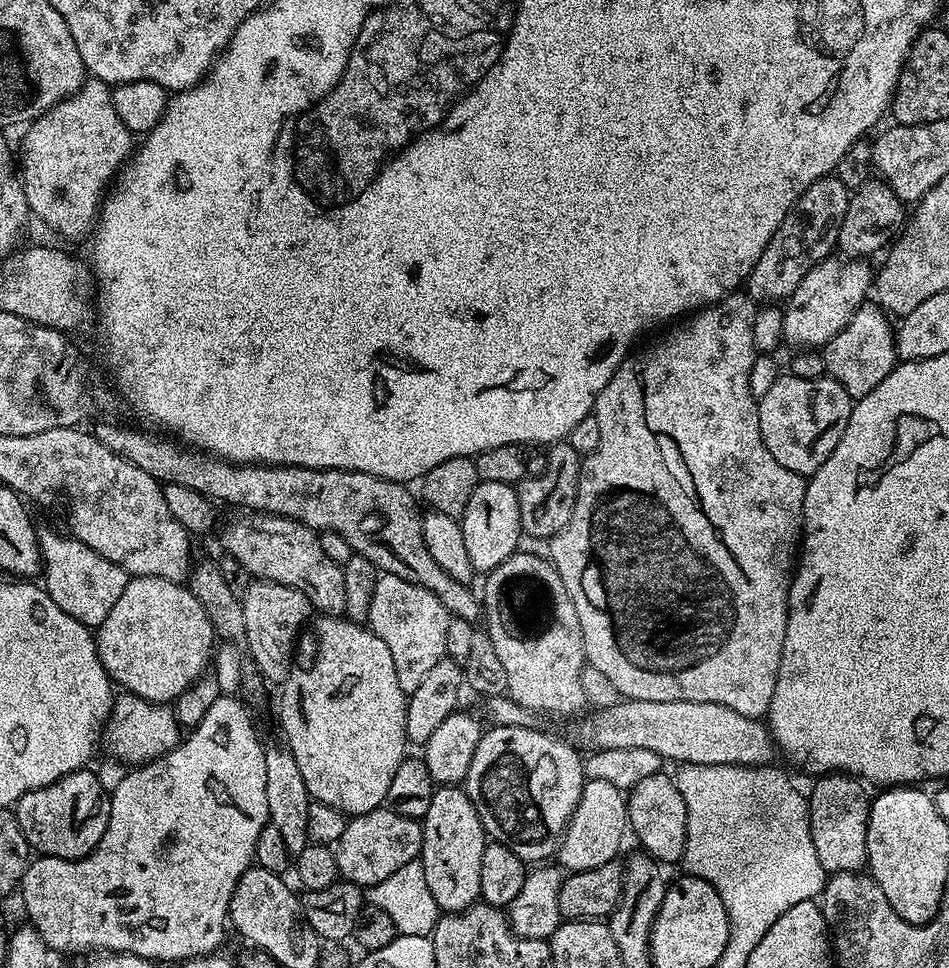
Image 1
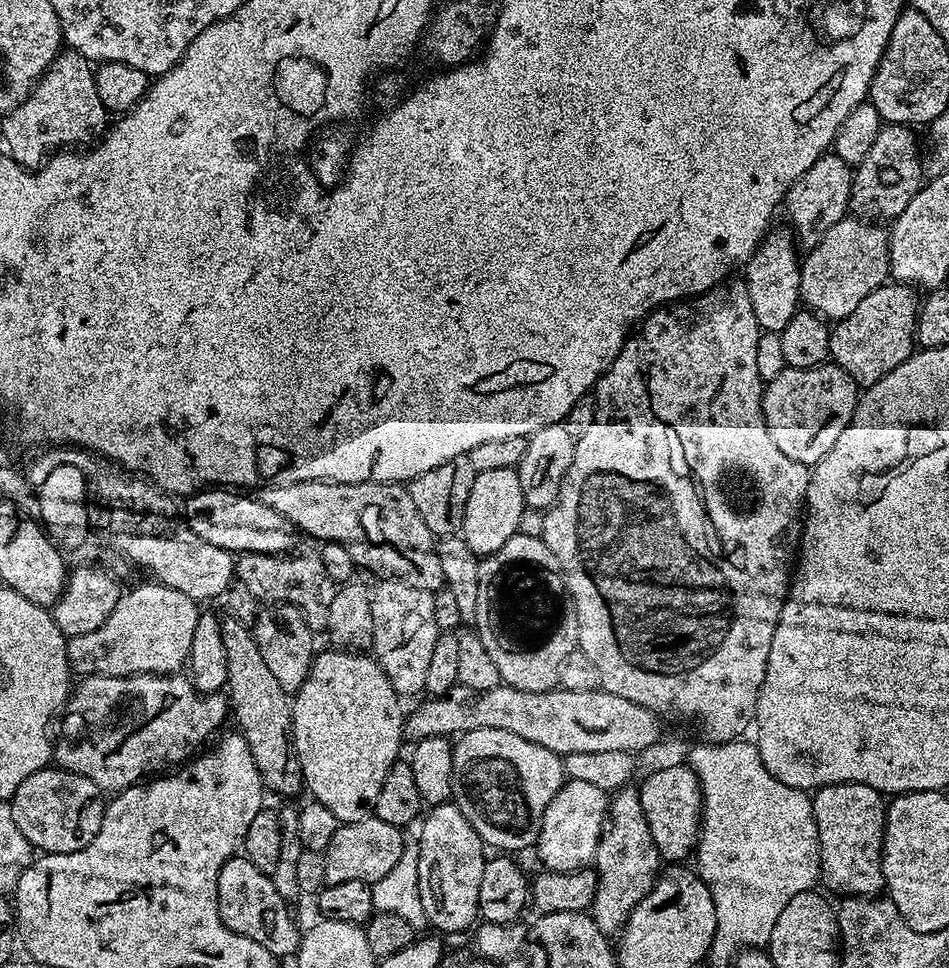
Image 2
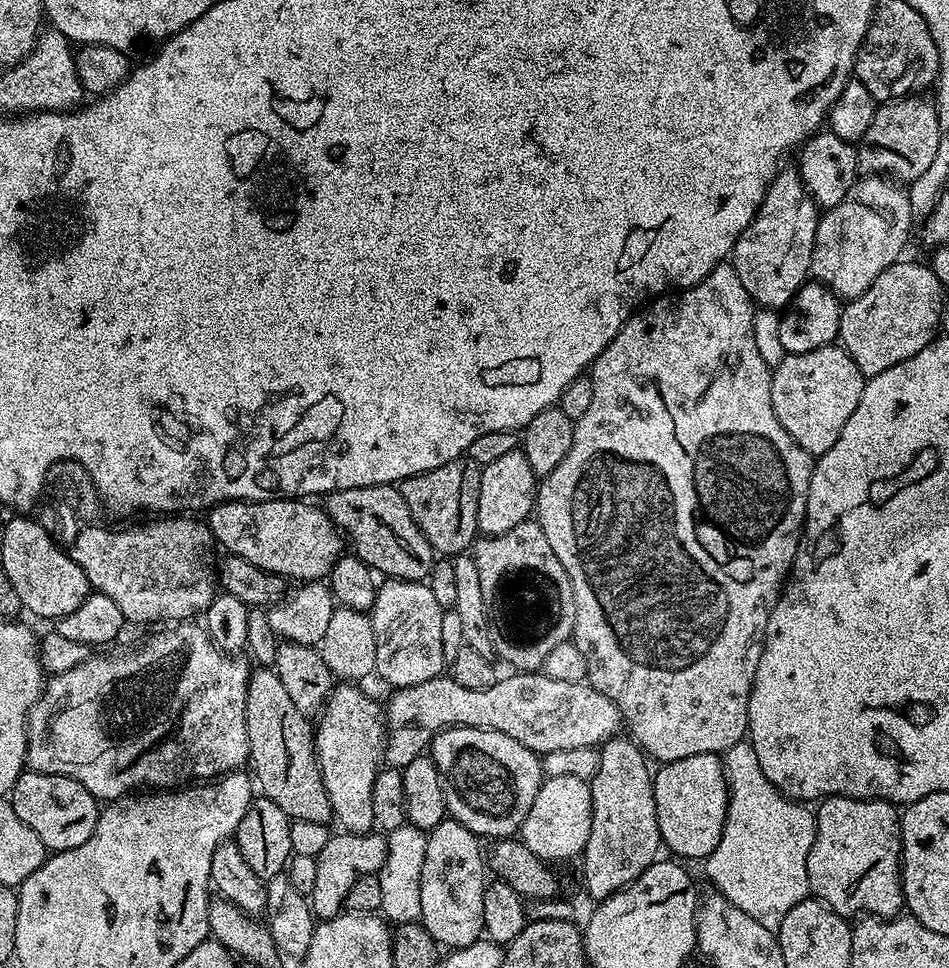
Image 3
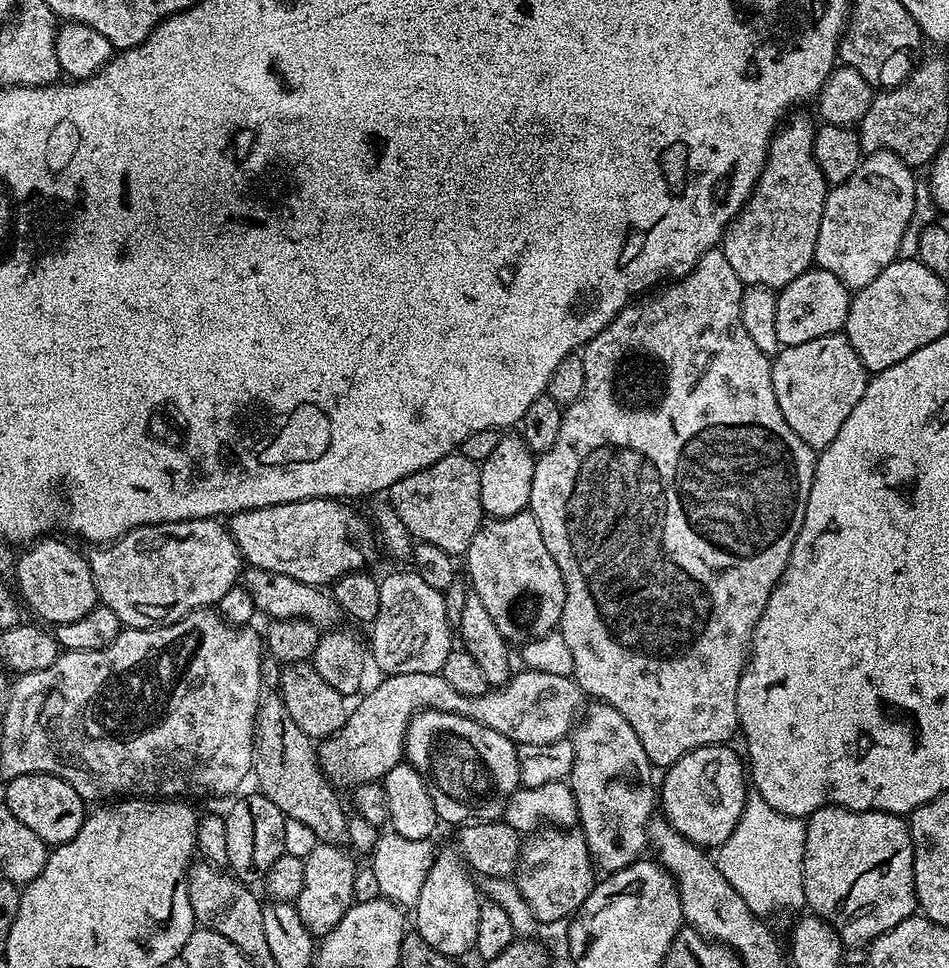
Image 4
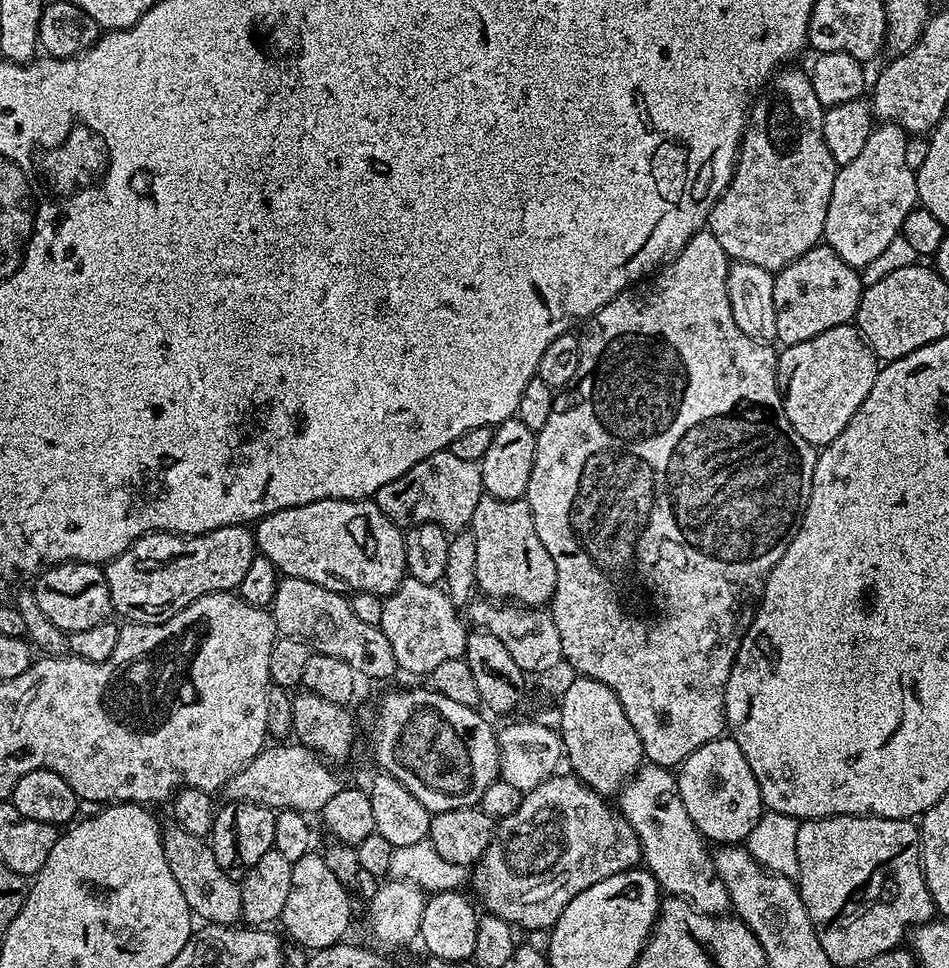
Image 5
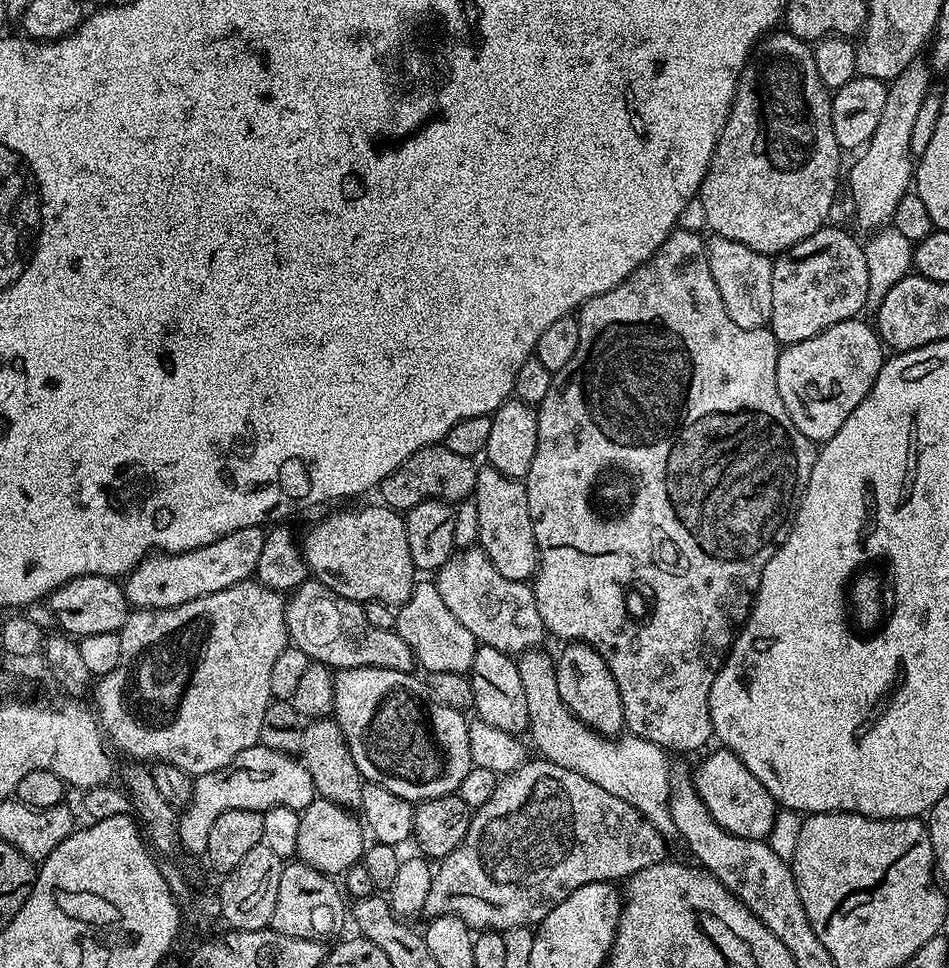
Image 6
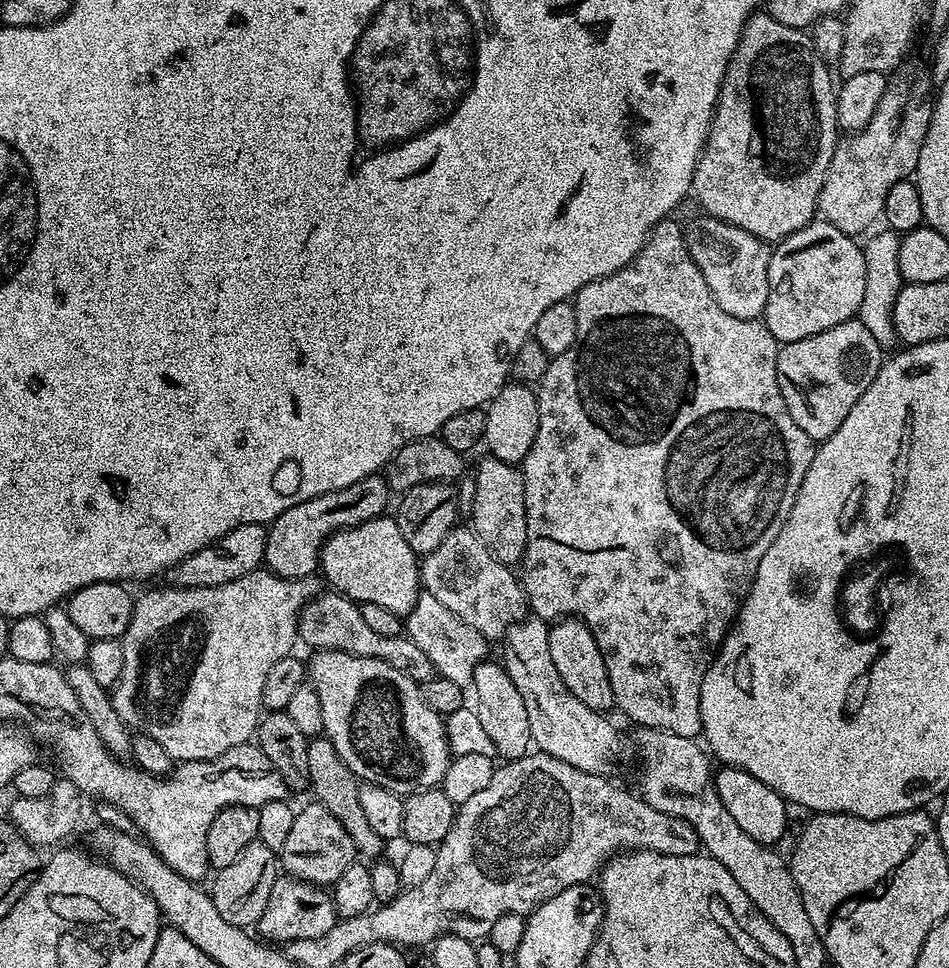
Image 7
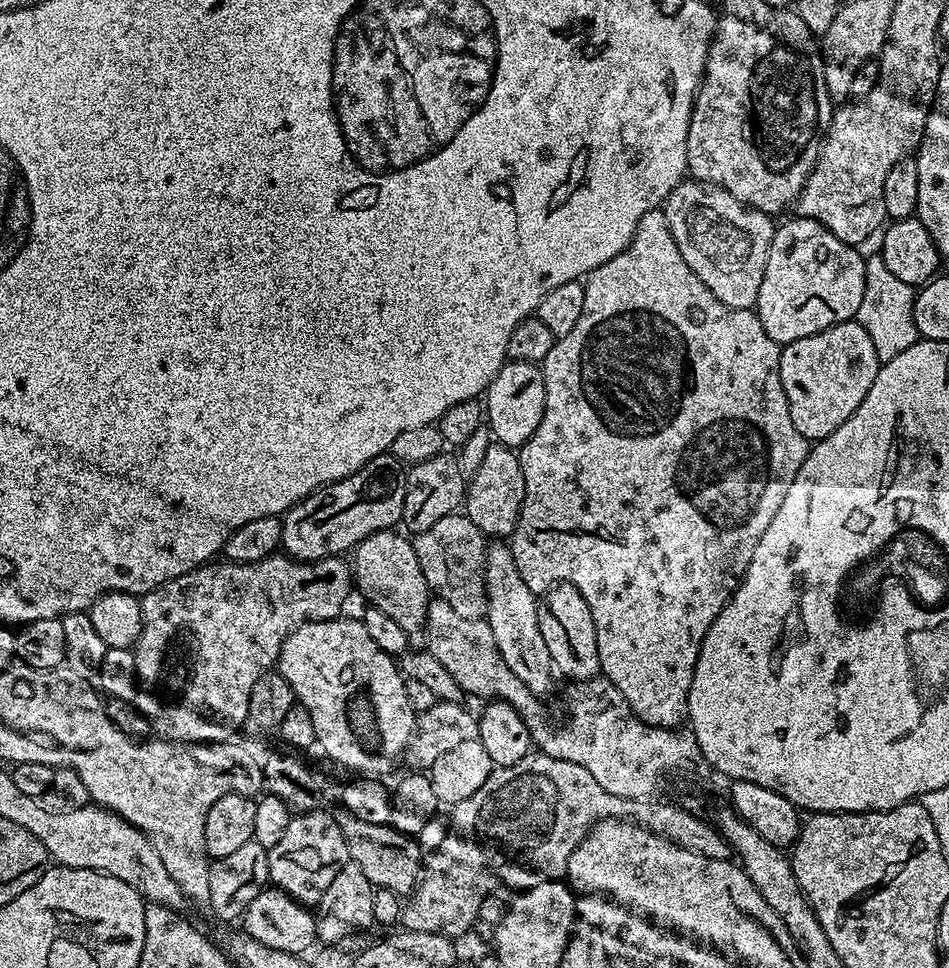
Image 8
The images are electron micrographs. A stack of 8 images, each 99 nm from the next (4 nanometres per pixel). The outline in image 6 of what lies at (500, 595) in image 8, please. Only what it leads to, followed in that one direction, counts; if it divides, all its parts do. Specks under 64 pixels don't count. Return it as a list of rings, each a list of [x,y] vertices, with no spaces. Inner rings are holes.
[[[529,650],[519,653],[516,660],[518,675],[522,677],[522,690],[526,690],[526,710],[528,711],[528,732],[536,743],[536,748],[543,759],[554,762],[566,770],[574,770],[574,774],[582,774],[582,778],[590,778],[594,786],[602,786],[606,794],[614,794],[614,798],[622,798],[622,802],[630,802],[665,838],[675,833],[676,826],[672,821],[672,811],[668,809],[668,798],[672,794],[673,769],[668,769],[669,757],[665,749],[654,742],[644,740],[640,736],[631,734],[621,735],[619,738],[609,738],[588,728],[562,702],[562,694],[558,694],[556,681],[556,666],[553,657],[547,656],[544,650]]]

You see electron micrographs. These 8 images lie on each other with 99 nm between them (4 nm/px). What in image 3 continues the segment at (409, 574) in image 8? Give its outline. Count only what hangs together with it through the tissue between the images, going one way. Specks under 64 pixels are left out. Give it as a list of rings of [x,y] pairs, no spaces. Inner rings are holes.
[[[277,498],[274,500],[228,500],[217,504],[207,513],[206,523],[217,545],[224,544],[224,552],[242,558],[262,570],[283,576],[292,582],[320,582],[338,562],[346,544],[342,533],[323,507],[316,508],[312,502],[300,498]]]

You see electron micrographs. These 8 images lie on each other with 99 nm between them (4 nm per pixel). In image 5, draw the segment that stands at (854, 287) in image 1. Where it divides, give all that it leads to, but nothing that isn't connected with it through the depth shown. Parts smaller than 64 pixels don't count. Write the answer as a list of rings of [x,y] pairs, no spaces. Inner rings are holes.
[[[891,122],[881,123],[873,129],[858,157],[837,169],[823,239],[827,247],[834,249],[843,261],[858,270],[876,259],[896,236],[901,235],[902,222],[910,210],[917,207],[916,173],[906,161],[907,139],[908,134],[903,128]]]

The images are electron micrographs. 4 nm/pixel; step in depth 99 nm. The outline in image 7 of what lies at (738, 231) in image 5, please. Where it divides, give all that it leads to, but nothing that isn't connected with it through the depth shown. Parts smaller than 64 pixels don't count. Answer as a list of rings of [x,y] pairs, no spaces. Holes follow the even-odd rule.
[[[753,14],[744,23],[744,33],[740,35],[738,46],[728,63],[724,81],[718,94],[716,113],[712,115],[712,128],[708,132],[708,140],[704,143],[704,151],[692,171],[692,192],[701,204],[703,211],[715,220],[726,222],[730,226],[738,226],[758,239],[765,242],[779,242],[785,240],[794,230],[802,230],[817,215],[820,202],[820,191],[832,161],[832,155],[838,143],[838,125],[836,123],[836,88],[832,76],[828,73],[829,65],[816,52],[812,45],[812,37],[803,28],[782,26],[782,22],[774,22],[774,18],[767,14]]]

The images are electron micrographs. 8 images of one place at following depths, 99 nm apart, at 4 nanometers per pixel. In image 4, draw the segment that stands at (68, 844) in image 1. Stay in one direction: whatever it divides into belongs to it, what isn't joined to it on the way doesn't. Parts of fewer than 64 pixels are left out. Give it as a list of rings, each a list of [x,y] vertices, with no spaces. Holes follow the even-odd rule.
[[[35,772],[13,776],[5,784],[8,785],[4,788],[2,802],[8,807],[10,814],[14,814],[14,818],[18,818],[22,826],[26,826],[26,830],[34,830],[34,834],[38,834],[38,838],[45,844],[65,844],[74,838],[74,834],[78,834],[78,830],[82,830],[86,802],[80,797],[78,790],[70,786],[70,782],[45,772]]]

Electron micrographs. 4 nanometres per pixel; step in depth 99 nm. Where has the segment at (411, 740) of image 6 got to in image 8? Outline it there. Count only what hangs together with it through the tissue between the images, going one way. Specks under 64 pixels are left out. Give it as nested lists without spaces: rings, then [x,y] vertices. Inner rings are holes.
[[[337,618],[334,620],[306,620],[303,624],[299,624],[295,630],[284,640],[284,645],[280,651],[278,659],[278,671],[280,676],[290,684],[290,690],[296,696],[296,704],[306,710],[306,714],[310,714],[310,722],[316,731],[316,744],[324,747],[328,751],[328,756],[336,764],[341,764],[344,768],[353,768],[356,774],[384,774],[380,772],[388,772],[395,762],[396,756],[403,757],[410,743],[409,729],[404,729],[404,723],[410,717],[410,709],[408,707],[408,695],[404,689],[406,683],[405,677],[402,675],[397,661],[386,655],[382,650],[378,650],[374,638],[370,638],[370,634],[366,630],[363,619],[344,620],[345,618]],[[363,732],[377,732],[380,735],[380,748],[360,748],[360,740],[356,736],[360,736]]]

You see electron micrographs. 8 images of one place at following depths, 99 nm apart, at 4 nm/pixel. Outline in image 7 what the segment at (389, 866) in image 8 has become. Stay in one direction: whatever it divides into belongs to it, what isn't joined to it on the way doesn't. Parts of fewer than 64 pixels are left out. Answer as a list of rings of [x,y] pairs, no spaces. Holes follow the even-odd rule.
[[[327,738],[309,739],[306,750],[306,770],[308,771],[308,788],[316,795],[313,796],[315,803],[330,810],[330,814],[334,814],[338,822],[342,822],[342,830],[350,834],[350,842],[354,842],[357,853],[361,857],[376,856],[383,848],[386,848],[385,841],[381,840],[378,834],[374,834],[374,830],[370,830],[370,822],[366,822],[358,806],[360,784],[357,776],[350,770],[350,766],[346,766],[346,762],[342,762],[338,750],[334,750],[334,746]]]

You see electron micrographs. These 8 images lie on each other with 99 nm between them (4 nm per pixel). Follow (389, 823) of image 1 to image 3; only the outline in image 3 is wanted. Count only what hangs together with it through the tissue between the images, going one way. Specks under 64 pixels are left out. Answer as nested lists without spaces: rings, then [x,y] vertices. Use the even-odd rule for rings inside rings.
[[[341,831],[339,835],[329,835],[322,854],[315,857],[318,870],[314,877],[310,903],[313,917],[320,922],[333,920],[334,917],[341,915],[346,894],[350,894],[350,886],[354,886],[354,882],[362,874],[379,873],[388,853],[388,842],[383,835],[346,831]]]

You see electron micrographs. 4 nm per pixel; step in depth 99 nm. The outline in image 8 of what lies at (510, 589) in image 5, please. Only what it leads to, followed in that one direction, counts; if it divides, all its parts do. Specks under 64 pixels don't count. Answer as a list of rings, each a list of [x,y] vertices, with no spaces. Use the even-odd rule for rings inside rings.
[[[493,442],[486,450],[486,458],[482,458],[482,466],[478,466],[478,474],[467,481],[463,511],[485,537],[508,538],[516,528],[523,501],[524,479],[519,455],[505,444]]]

